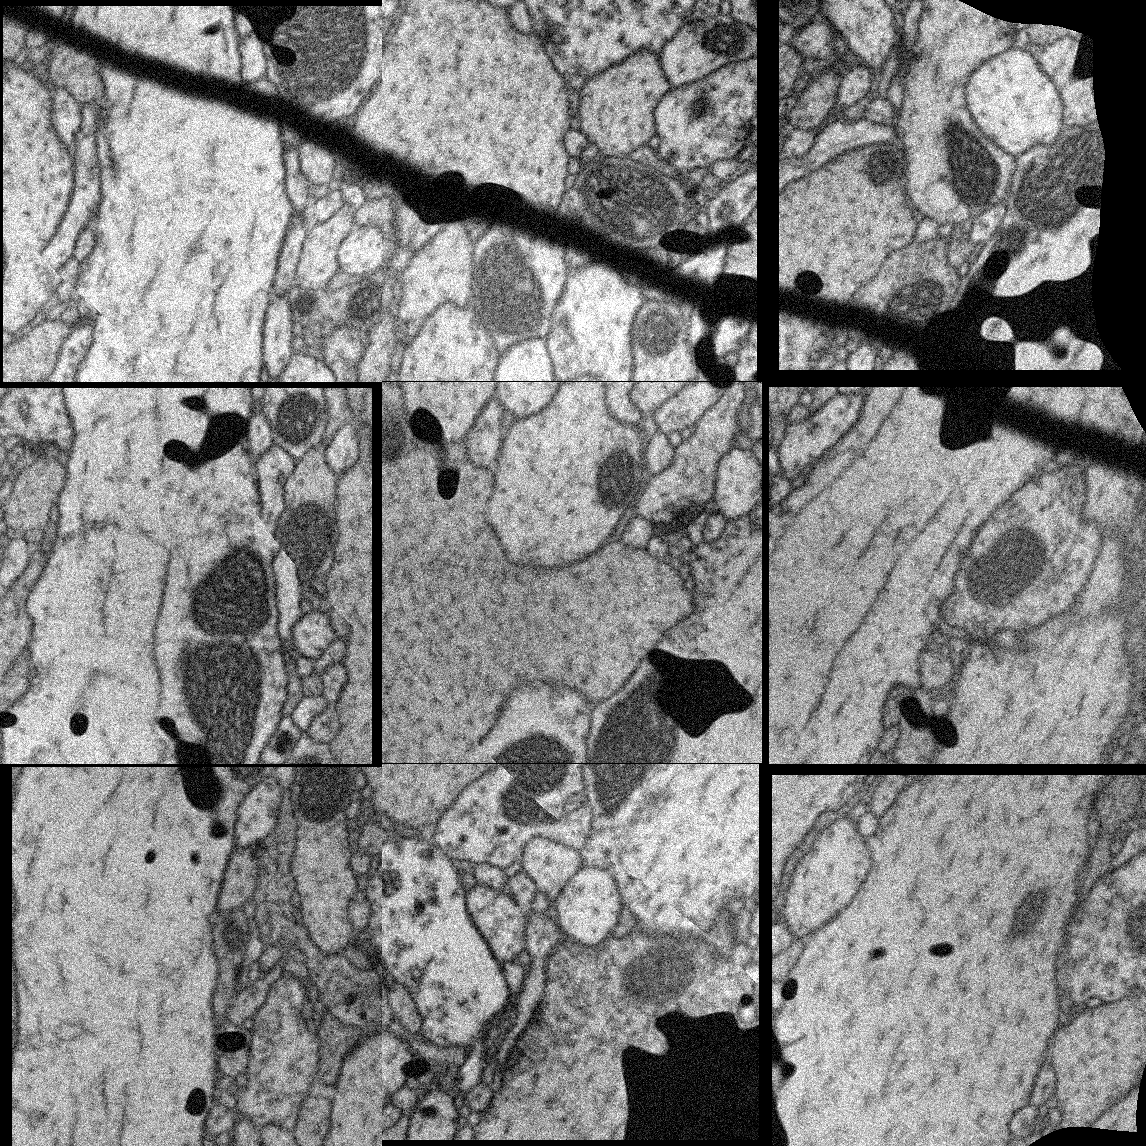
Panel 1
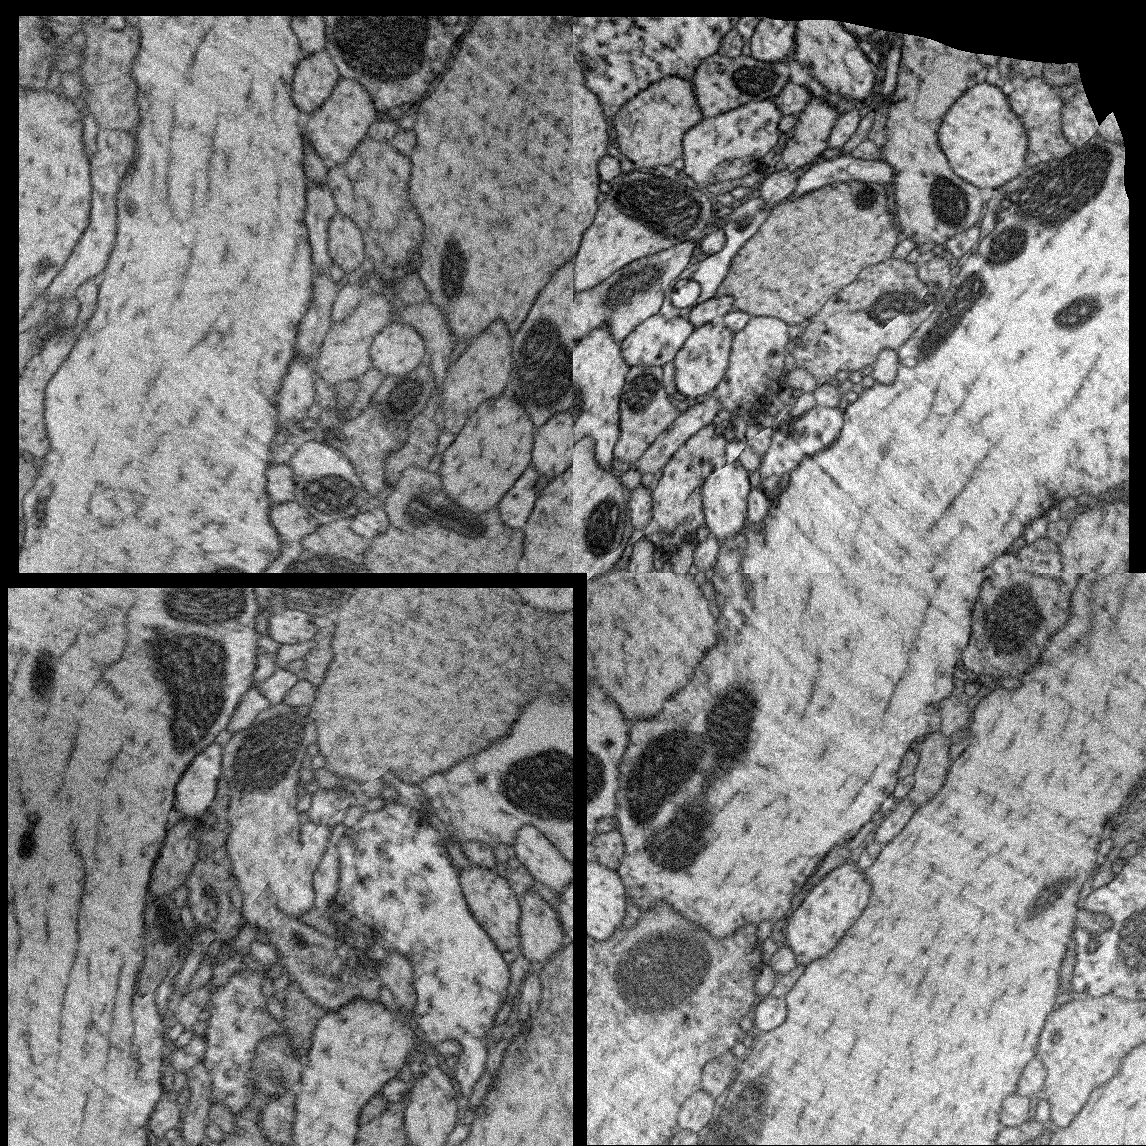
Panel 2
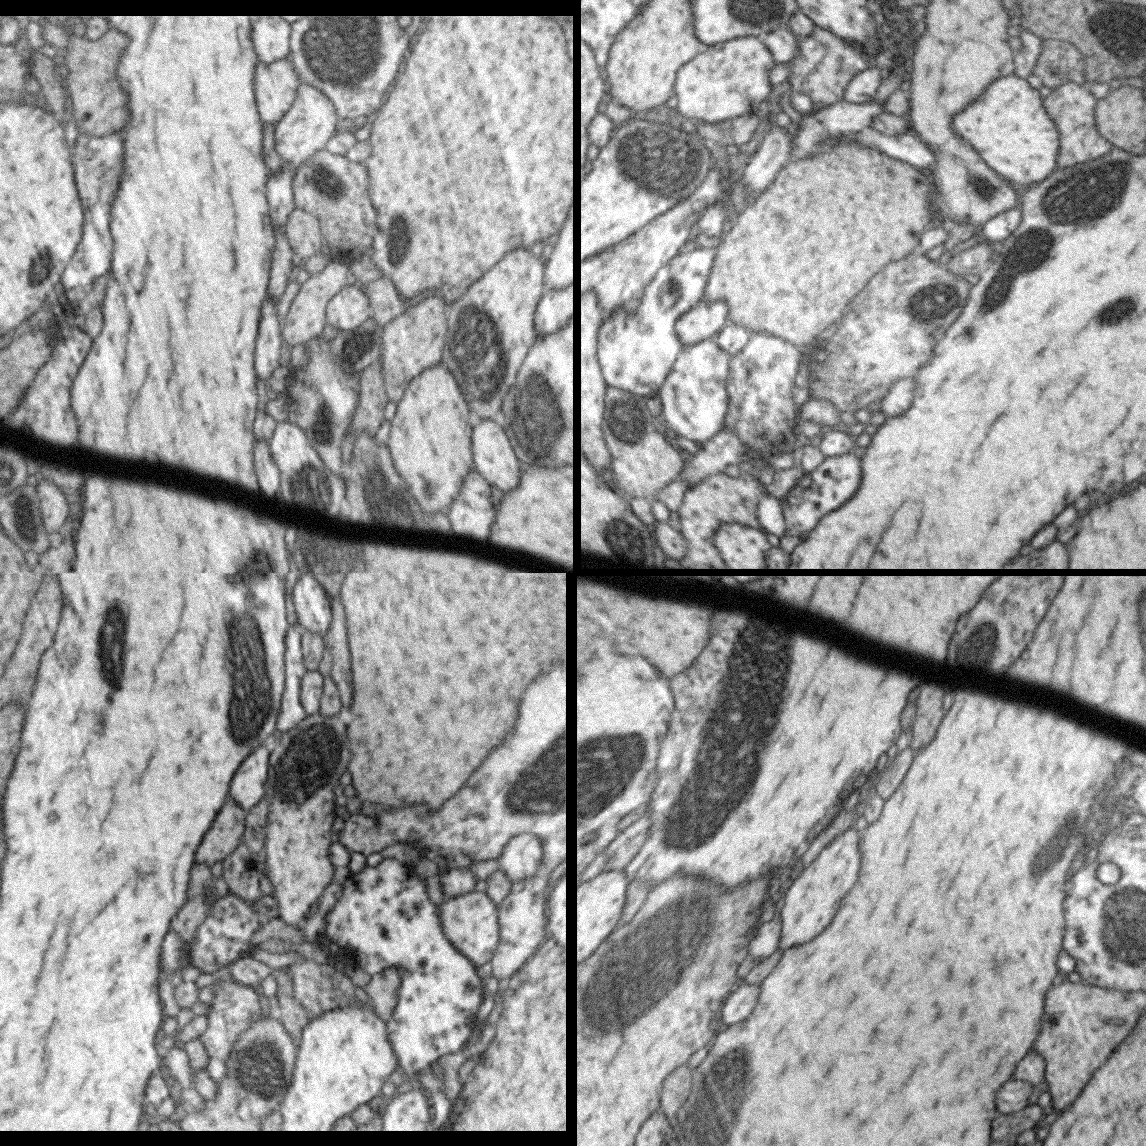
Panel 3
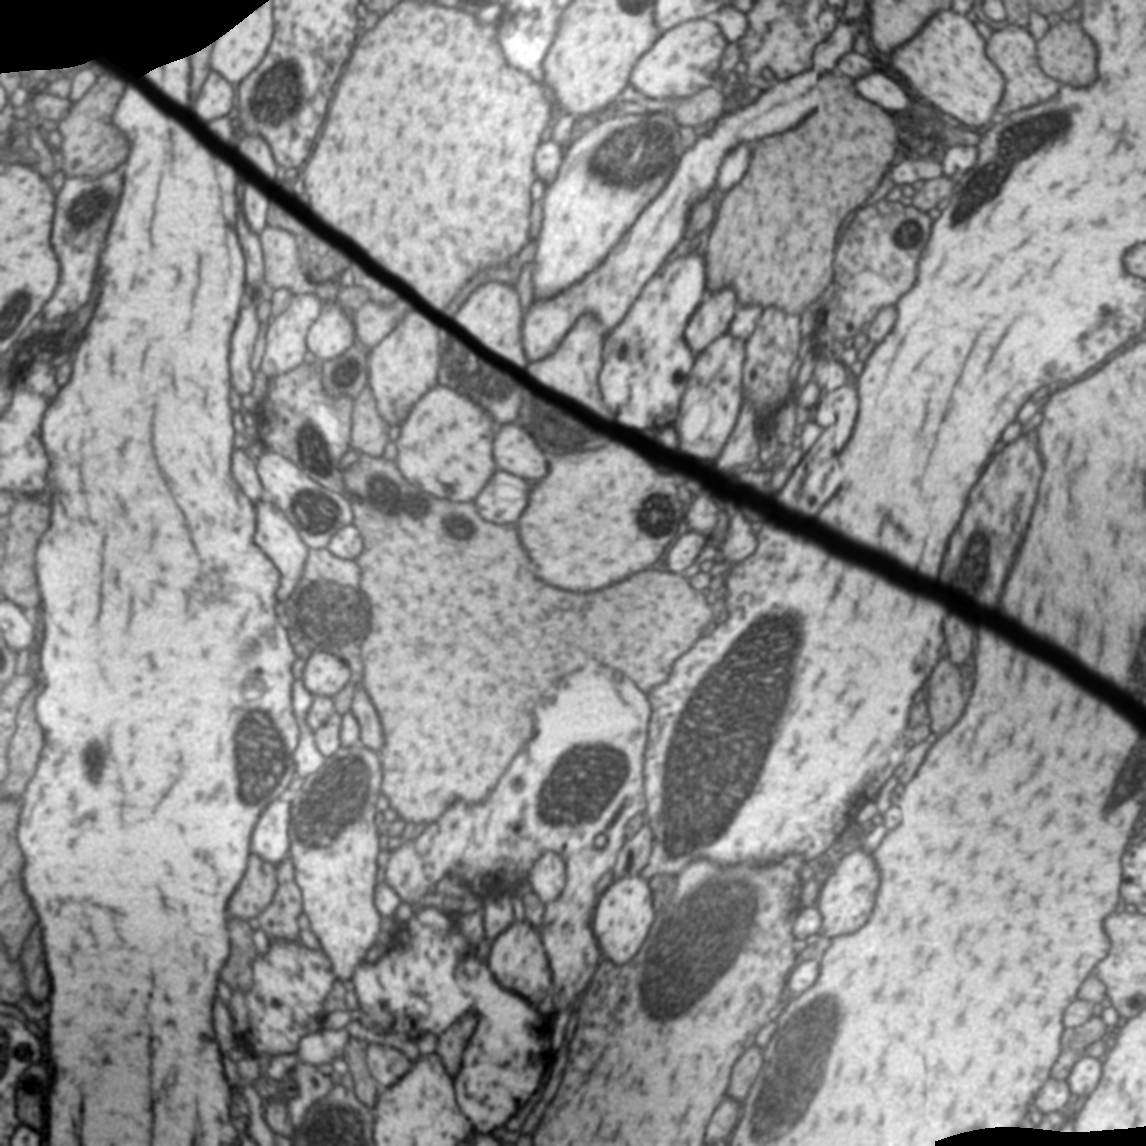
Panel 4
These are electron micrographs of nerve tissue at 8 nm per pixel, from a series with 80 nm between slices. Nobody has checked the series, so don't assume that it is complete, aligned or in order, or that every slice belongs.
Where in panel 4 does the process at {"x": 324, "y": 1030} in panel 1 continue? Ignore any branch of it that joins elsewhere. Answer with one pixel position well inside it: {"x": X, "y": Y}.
{"x": 367, "y": 1085}

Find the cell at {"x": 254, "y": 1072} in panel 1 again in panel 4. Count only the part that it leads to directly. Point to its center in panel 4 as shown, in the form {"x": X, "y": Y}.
{"x": 311, "y": 1084}

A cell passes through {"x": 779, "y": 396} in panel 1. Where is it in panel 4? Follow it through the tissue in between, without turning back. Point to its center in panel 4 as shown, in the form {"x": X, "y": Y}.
{"x": 770, "y": 353}

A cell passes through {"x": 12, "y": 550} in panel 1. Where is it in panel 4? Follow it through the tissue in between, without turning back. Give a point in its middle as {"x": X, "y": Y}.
{"x": 19, "y": 632}

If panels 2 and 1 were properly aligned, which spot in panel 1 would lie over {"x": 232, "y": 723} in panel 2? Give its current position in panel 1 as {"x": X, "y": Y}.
{"x": 268, "y": 753}

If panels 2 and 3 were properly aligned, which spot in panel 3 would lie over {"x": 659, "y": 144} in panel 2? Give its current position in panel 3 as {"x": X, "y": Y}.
{"x": 648, "y": 86}

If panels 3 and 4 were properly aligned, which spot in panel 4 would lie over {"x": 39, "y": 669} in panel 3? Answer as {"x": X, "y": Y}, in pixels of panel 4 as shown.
{"x": 22, "y": 790}

